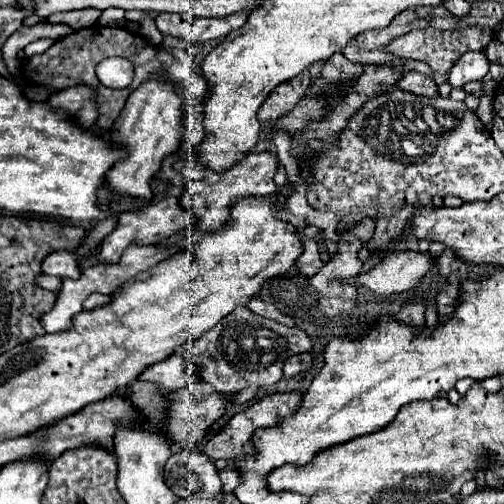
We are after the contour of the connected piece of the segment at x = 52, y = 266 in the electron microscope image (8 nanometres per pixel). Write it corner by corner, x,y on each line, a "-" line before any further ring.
67,251
51,253
47,261
43,261
43,273
45,275
55,275
59,279
79,279
81,269
77,265
77,257

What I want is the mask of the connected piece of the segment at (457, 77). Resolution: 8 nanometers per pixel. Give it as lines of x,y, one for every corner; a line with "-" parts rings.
471,51
459,57
455,65
449,71
449,83
451,87
463,87
469,81
483,79
489,73
489,61
483,51

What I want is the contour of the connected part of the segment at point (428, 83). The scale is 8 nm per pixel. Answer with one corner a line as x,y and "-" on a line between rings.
407,71
403,73
403,77
399,79
399,87
405,91
411,91
415,95
423,95
423,97
439,97
437,91
437,83
433,77
425,77
417,71

